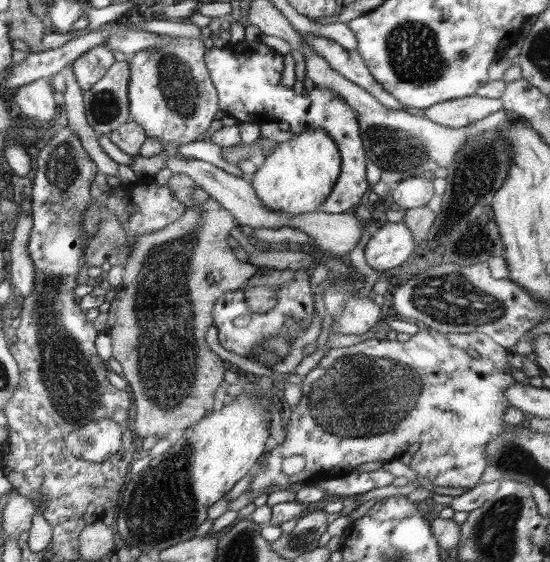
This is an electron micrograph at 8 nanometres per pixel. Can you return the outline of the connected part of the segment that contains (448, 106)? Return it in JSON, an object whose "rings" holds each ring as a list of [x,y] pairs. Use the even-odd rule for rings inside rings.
{"rings":[[[477,95],[464,99],[442,102],[434,107],[424,109],[424,117],[446,128],[463,128],[483,120],[503,109],[502,100],[480,98]]]}

